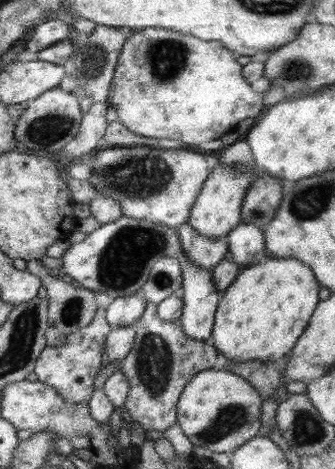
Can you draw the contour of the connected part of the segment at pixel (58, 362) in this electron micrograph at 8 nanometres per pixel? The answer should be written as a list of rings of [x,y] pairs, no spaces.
[[[100,306],[88,326],[65,335],[66,342],[60,346],[46,345],[40,356],[37,356],[34,374],[38,376],[38,381],[56,389],[66,403],[88,403],[92,397],[95,378],[102,368],[103,346],[112,329],[106,320],[105,312],[106,308]]]

